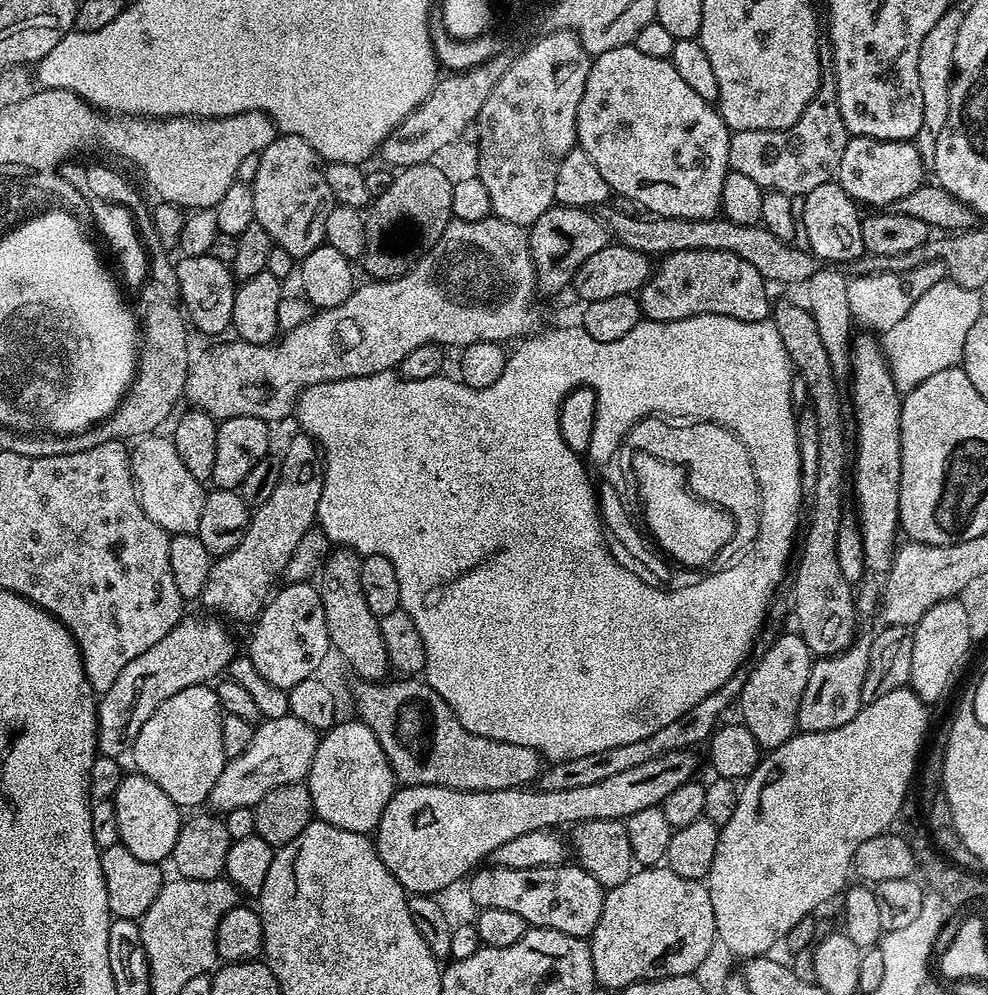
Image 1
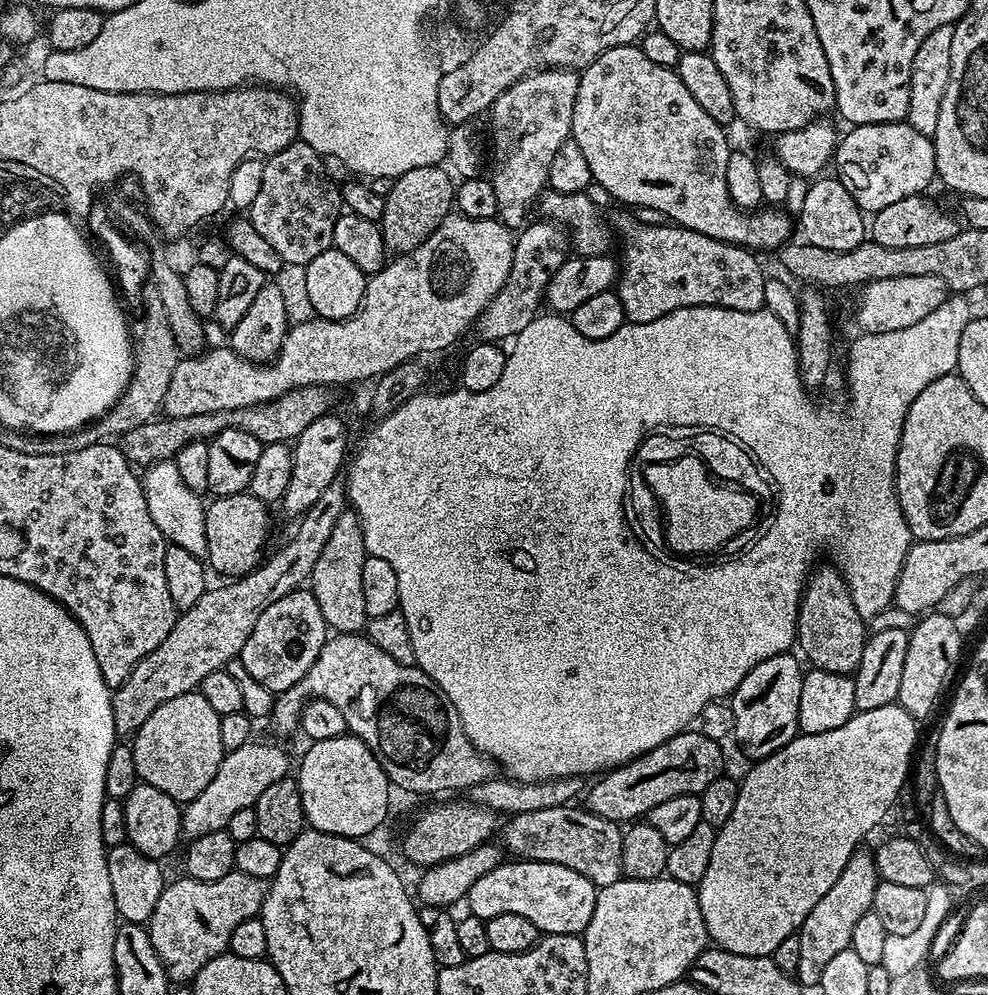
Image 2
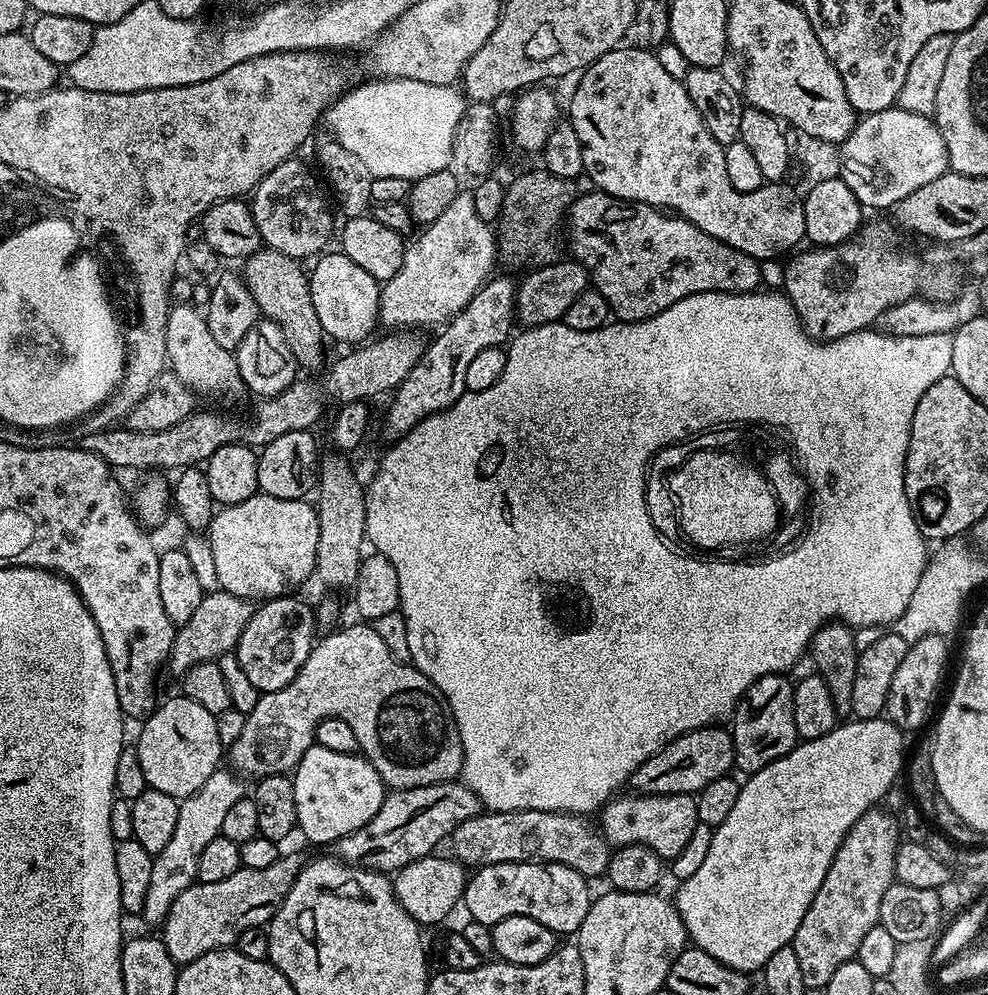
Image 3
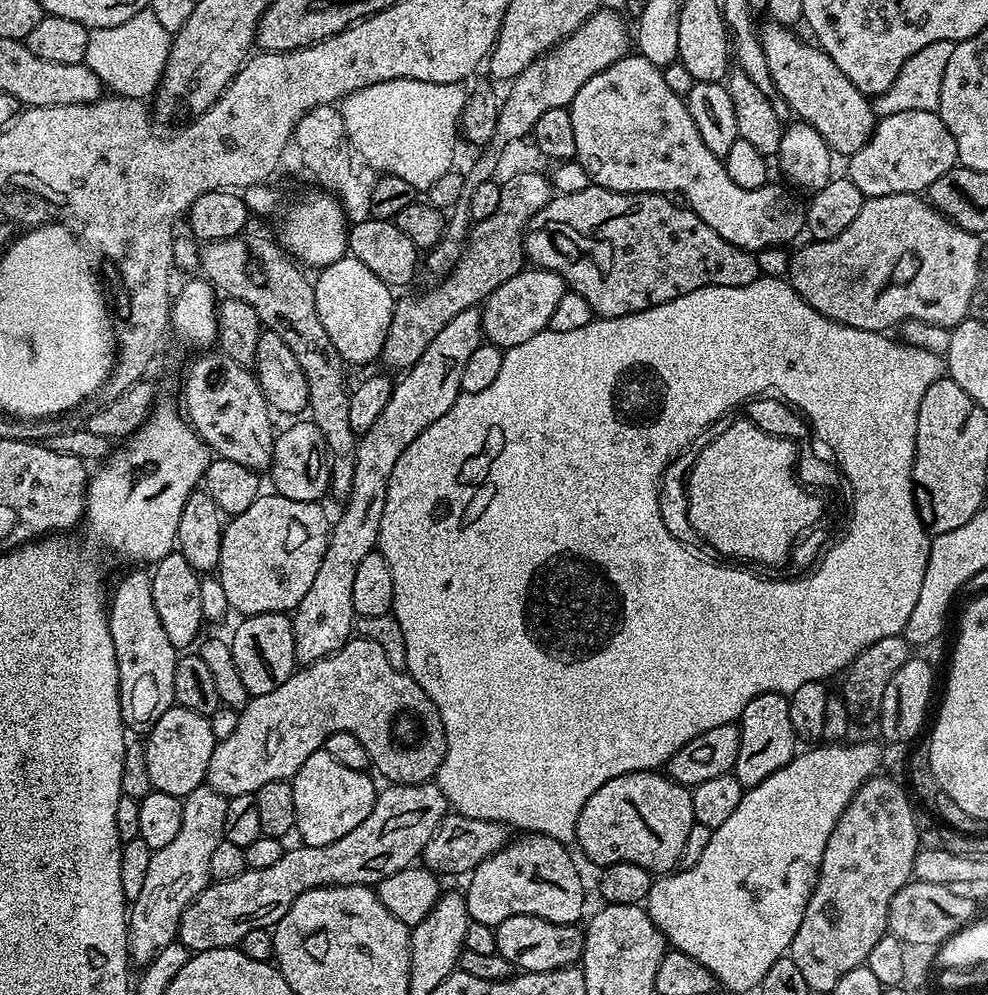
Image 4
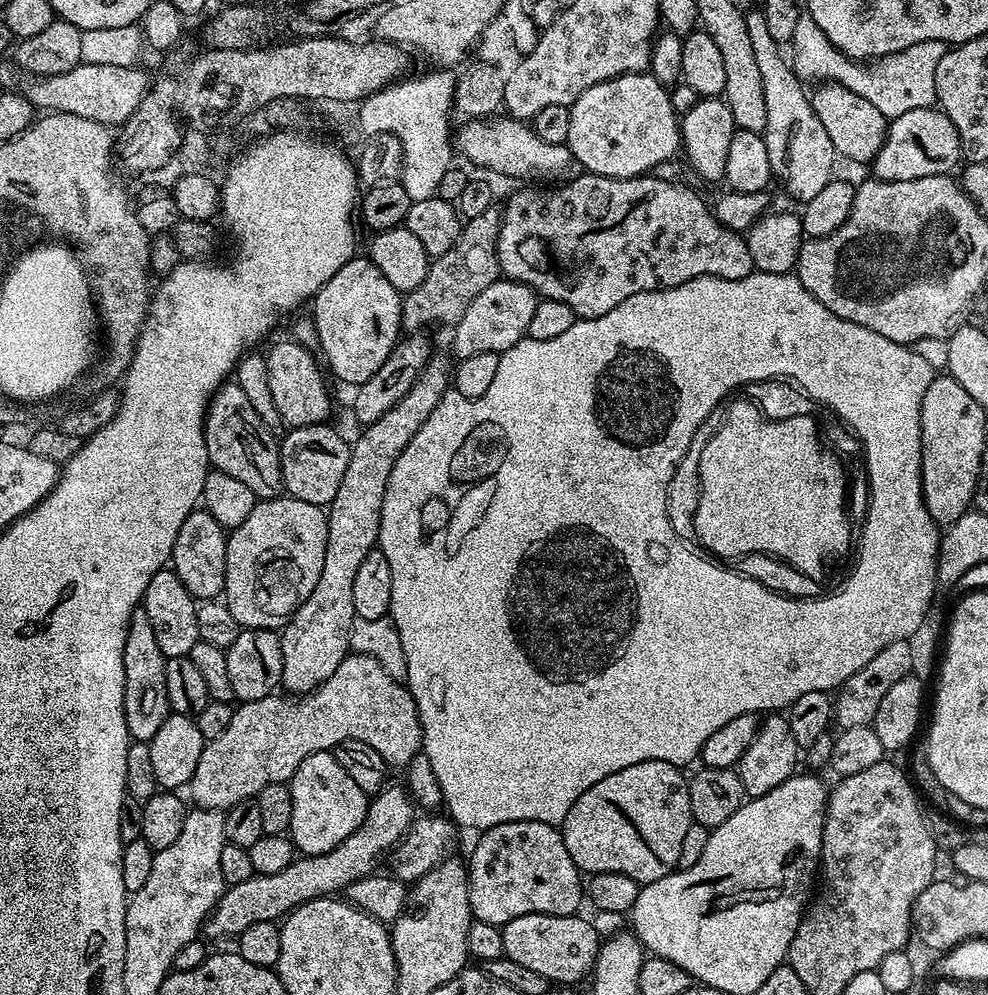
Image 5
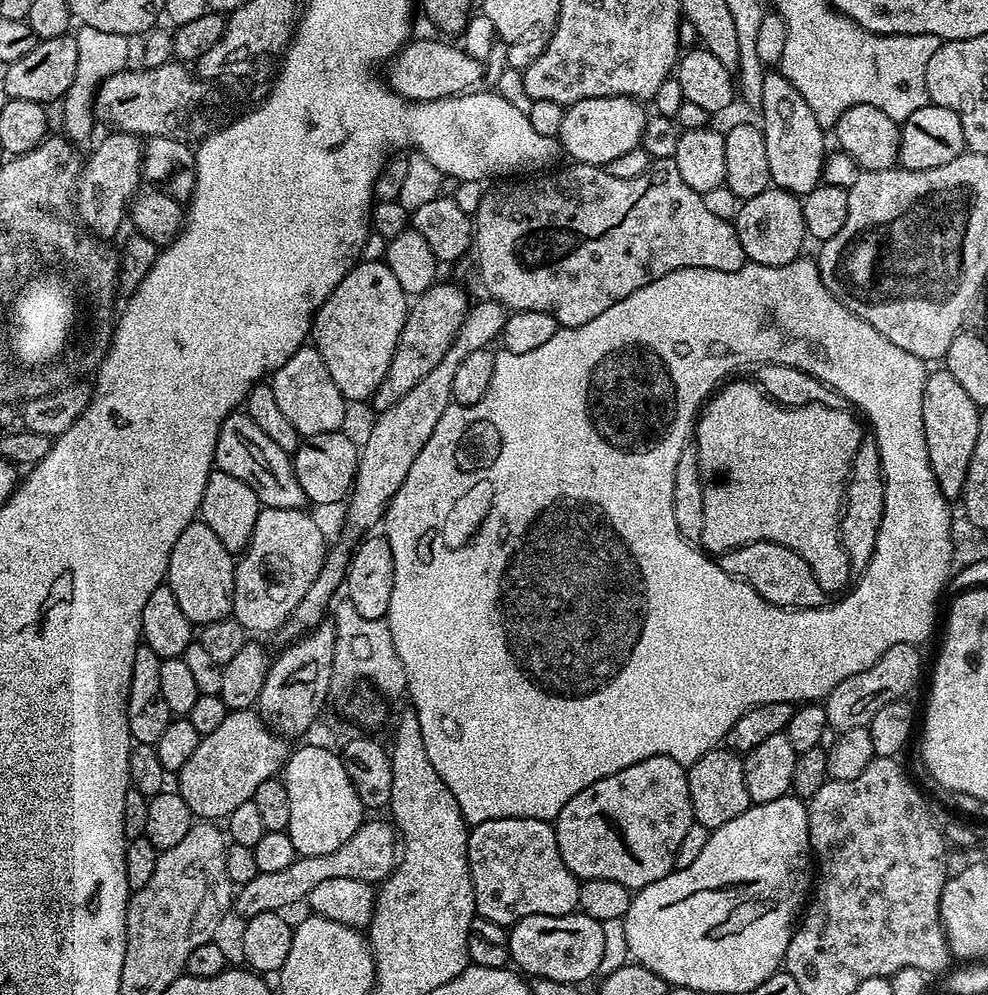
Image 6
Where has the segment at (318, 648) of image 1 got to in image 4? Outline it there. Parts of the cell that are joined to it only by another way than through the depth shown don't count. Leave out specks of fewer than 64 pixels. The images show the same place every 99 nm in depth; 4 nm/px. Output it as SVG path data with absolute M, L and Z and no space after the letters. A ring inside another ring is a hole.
M271 612L245 616L239 622L236 633L230 636L234 666L238 666L249 697L270 694L270 690L282 686L298 667L292 617L287 612Z

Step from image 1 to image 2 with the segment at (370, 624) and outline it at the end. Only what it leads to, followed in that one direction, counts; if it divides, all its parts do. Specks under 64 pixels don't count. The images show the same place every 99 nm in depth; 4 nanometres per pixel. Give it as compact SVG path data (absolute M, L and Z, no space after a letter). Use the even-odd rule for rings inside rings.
M346 510L336 522L318 563L312 571L310 591L322 610L322 618L327 622L333 633L354 632L357 634L365 631L370 619L366 614L366 598L362 594L362 566L364 559L369 556L364 545L364 535L360 519L355 512Z

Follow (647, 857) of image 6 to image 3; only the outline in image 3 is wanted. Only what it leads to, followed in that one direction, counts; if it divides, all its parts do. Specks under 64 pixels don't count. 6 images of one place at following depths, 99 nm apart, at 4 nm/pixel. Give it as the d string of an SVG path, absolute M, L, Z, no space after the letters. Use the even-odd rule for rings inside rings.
M639 794L617 795L615 798L603 805L602 811L599 813L600 821L598 827L604 833L604 837L608 839L609 845L619 846L622 844L641 844L650 850L654 850L654 854L658 854L660 859L670 862L678 854L682 854L682 849L686 846L686 842L690 842L690 834L694 834L698 823L698 810L696 809L695 799L691 795L686 796L641 796Z

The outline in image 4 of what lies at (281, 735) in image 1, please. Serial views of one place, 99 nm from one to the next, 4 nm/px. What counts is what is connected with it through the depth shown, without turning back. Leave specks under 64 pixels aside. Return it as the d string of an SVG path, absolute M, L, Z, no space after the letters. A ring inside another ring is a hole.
M207 786L195 788L184 800L182 826L178 829L177 836L166 846L153 851L150 867L146 870L146 882L142 885L138 898L131 901L128 914L128 958L133 965L147 966L158 954L158 950L174 943L180 931L182 914L194 902L194 898L208 887L212 880L210 857L214 854L214 849L218 847L218 842L224 838L228 801L229 797L218 794Z

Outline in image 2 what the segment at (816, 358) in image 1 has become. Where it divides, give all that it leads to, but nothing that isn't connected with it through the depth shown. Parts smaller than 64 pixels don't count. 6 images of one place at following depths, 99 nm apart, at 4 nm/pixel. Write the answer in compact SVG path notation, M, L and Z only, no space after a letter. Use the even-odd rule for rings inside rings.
M833 565L815 567L805 581L804 592L800 598L799 614L796 619L796 636L797 647L801 648L812 668L847 676L853 675L857 670L857 666L861 664L862 651L865 649L865 642L868 637L867 621L865 617L858 614L848 584L839 569Z

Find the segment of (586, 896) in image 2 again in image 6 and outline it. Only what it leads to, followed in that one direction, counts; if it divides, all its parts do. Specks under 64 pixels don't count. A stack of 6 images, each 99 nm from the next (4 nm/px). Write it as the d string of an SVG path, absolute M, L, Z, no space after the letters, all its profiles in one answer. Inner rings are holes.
M498 818L471 825L468 865L479 919L511 926L534 914L568 916L579 909L580 881L562 862L555 827L547 820Z

